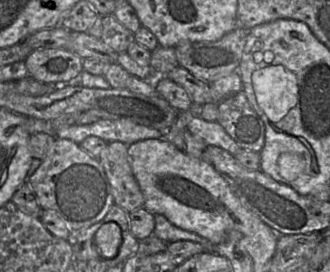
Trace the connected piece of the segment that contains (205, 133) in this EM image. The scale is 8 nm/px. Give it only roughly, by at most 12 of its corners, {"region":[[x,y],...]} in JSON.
{"region":[[200,116],[187,130],[206,145],[233,156],[240,149],[218,122]]}

